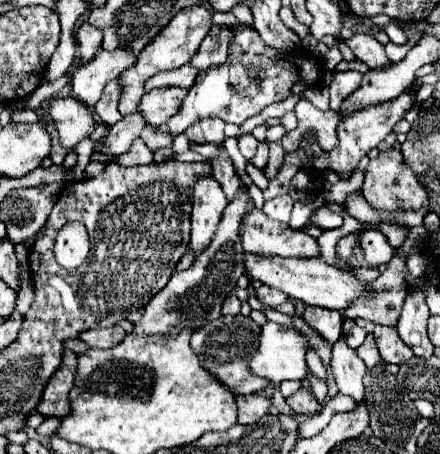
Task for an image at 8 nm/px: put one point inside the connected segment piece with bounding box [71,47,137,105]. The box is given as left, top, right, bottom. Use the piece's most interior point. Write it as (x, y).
(88, 81)

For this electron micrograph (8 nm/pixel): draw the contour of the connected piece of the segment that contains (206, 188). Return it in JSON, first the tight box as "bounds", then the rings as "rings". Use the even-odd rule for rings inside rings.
{"bounds":[189,177,227,257],"rings":[[[201,177],[193,189],[193,211],[191,211],[191,241],[189,251],[197,257],[203,249],[209,247],[217,225],[221,223],[227,199],[217,187],[215,179]]]}

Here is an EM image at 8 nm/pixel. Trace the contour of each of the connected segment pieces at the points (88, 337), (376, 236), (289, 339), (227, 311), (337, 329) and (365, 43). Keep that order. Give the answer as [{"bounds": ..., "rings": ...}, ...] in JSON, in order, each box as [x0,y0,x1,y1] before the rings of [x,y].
[{"bounds":[79,327,127,349],"rings":[[[109,327],[109,329],[89,329],[83,331],[79,335],[79,339],[83,343],[87,343],[89,347],[99,347],[99,349],[109,349],[113,345],[117,345],[127,333],[121,327]]]},{"bounds":[361,229,393,267],"rings":[[[377,229],[377,231],[365,231],[361,235],[361,249],[365,253],[365,259],[371,267],[377,267],[381,263],[389,263],[393,257],[393,247],[389,245],[387,237]]]},{"bounds":[249,321,307,383],"rings":[[[267,321],[261,327],[261,337],[259,337],[259,349],[249,361],[249,371],[257,377],[269,379],[271,383],[281,383],[287,379],[305,379],[307,373],[307,363],[305,363],[305,351],[307,351],[307,337],[297,333],[295,329],[277,325]]]},{"bounds":[223,293,241,315],"rings":[[[231,293],[225,301],[223,301],[223,315],[239,315],[241,309],[241,301],[237,299],[235,293]]]},{"bounds":[303,307,341,343],"rings":[[[307,307],[303,319],[309,327],[313,327],[327,343],[335,343],[341,337],[341,319],[339,311],[329,311],[323,307]]]},{"bounds":[345,35,389,67],"rings":[[[353,35],[345,41],[357,59],[361,59],[367,67],[383,67],[389,63],[383,45],[371,35]]]}]

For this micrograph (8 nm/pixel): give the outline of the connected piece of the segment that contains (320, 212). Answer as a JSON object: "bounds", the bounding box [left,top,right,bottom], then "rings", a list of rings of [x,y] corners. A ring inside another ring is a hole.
{"bounds":[309,205,343,229],"rings":[[[323,205],[313,211],[309,223],[315,227],[321,227],[321,229],[337,229],[343,225],[343,217],[339,213],[333,213],[327,205]]]}

